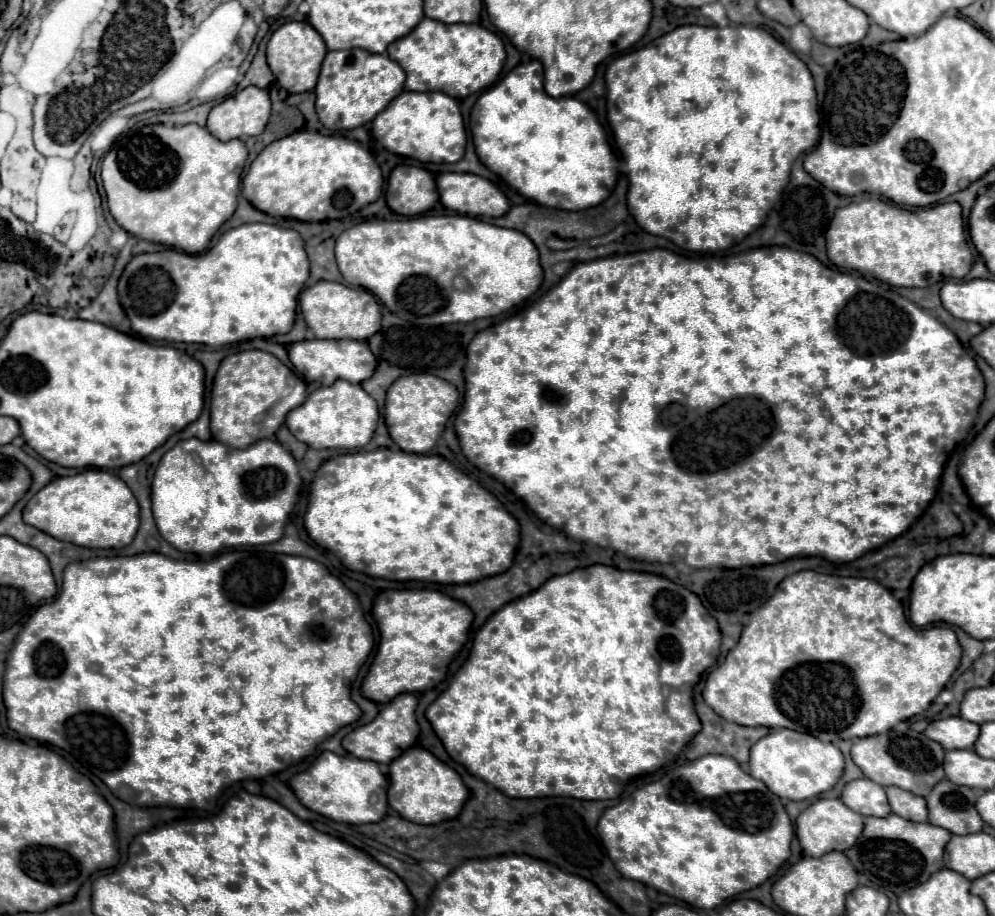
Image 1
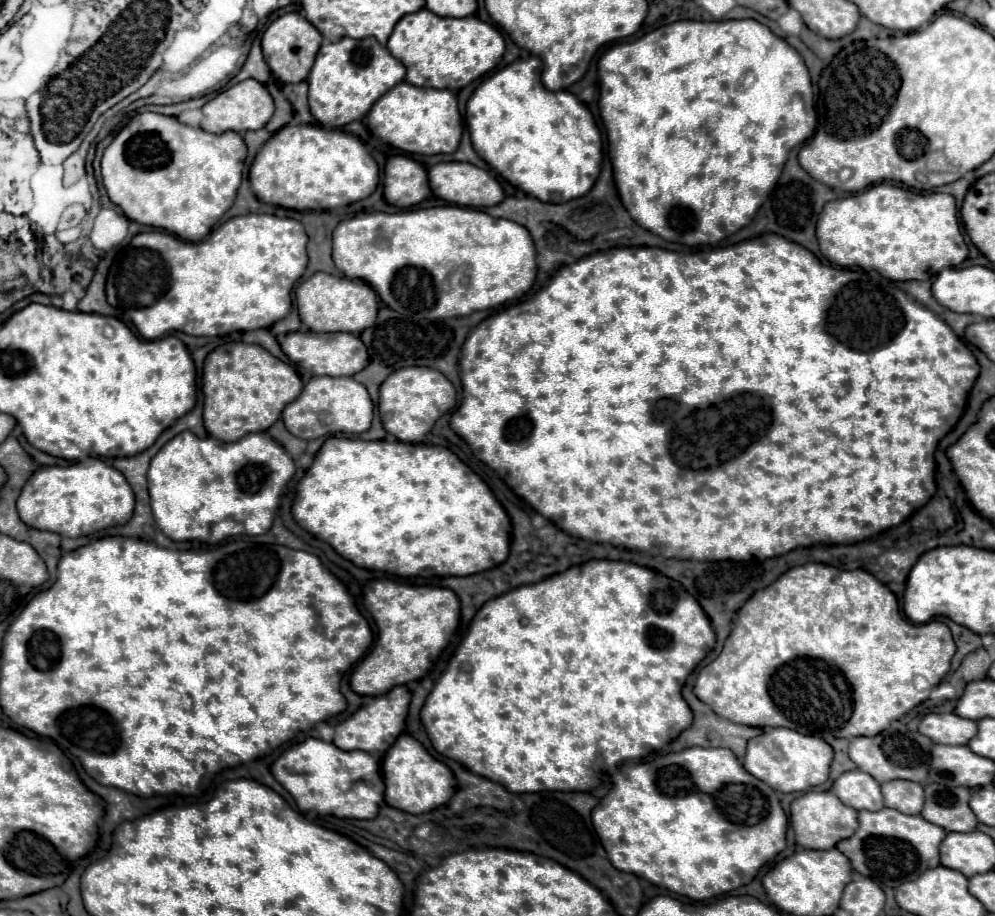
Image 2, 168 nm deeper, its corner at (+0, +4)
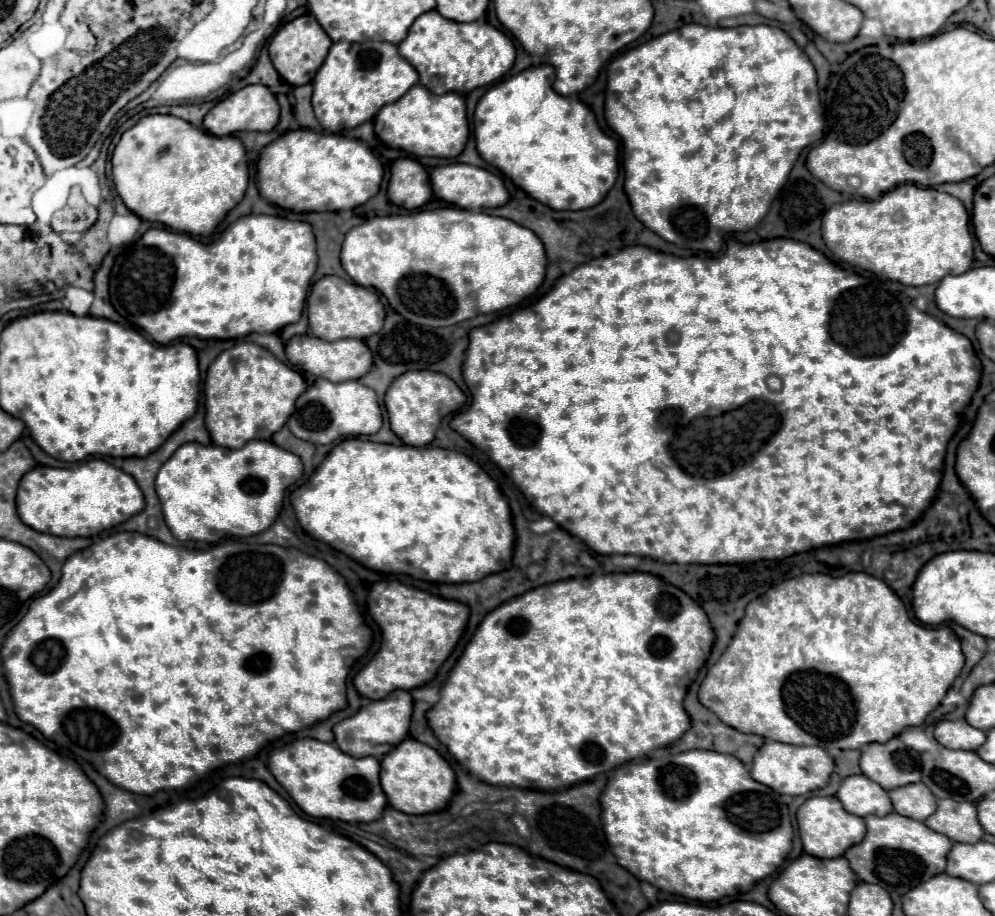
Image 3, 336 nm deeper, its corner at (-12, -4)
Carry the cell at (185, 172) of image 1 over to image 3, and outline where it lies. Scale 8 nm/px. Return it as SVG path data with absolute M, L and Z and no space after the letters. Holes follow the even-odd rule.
M146 115L122 133L112 155L112 179L124 205L138 217L160 221L174 231L194 237L208 237L224 215L242 201L248 187L248 163L244 145L236 137L210 135L174 115Z

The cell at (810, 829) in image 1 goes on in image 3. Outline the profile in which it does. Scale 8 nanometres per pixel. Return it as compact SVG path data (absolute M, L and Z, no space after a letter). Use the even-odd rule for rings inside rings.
M810 797L810 799L806 799L796 811L796 821L798 821L804 853L808 853L812 857L820 857L820 859L842 857L848 847L860 843L866 835L864 819L844 811L842 803L836 797Z

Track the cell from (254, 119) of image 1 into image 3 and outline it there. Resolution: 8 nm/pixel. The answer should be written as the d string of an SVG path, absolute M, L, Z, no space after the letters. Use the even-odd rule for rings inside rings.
M246 85L244 89L228 95L220 103L216 103L204 117L204 129L212 135L226 137L236 131L272 131L278 123L280 107L276 97L270 93L266 85Z

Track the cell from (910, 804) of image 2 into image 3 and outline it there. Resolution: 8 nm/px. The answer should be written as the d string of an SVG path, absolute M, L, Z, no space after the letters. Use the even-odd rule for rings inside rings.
M910 783L904 787L896 787L888 791L894 811L898 815L916 819L916 821L926 821L934 811L936 811L936 797L924 783Z

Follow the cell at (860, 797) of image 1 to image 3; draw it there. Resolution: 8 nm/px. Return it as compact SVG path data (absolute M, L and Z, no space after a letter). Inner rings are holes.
M850 775L840 783L836 797L842 801L844 809L852 815L888 815L892 813L892 803L888 793L872 783L866 775Z

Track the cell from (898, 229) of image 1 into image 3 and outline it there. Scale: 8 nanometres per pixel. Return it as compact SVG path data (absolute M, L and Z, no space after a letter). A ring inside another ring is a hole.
M900 185L876 201L846 201L832 205L822 219L822 237L830 253L902 285L938 283L944 275L960 275L974 261L972 235L964 205L936 189Z

